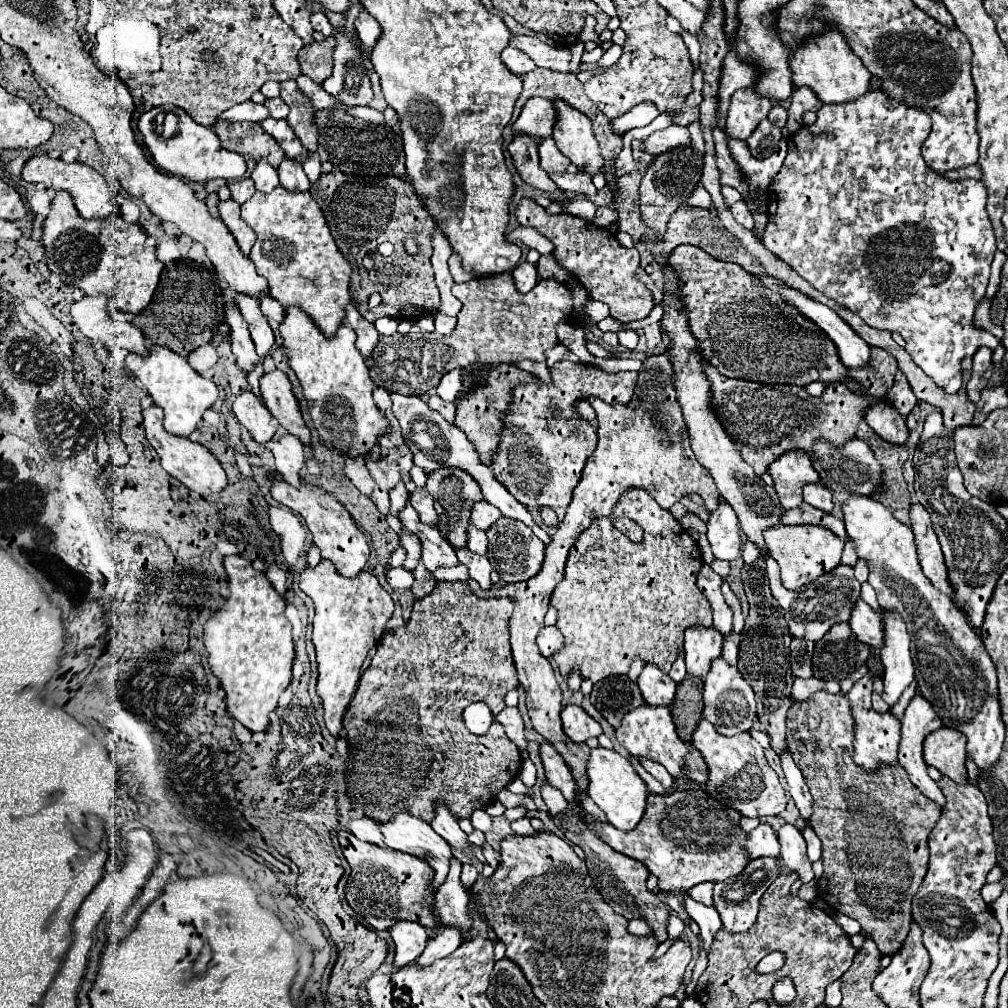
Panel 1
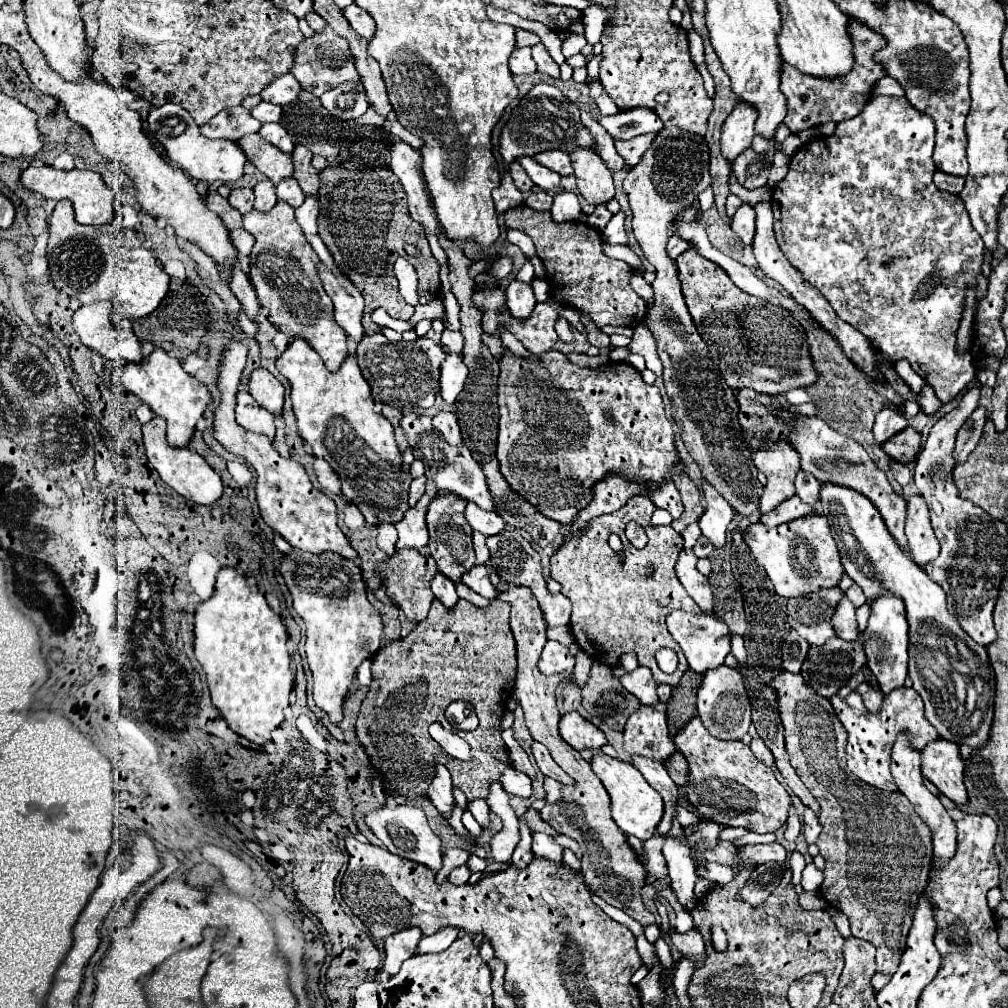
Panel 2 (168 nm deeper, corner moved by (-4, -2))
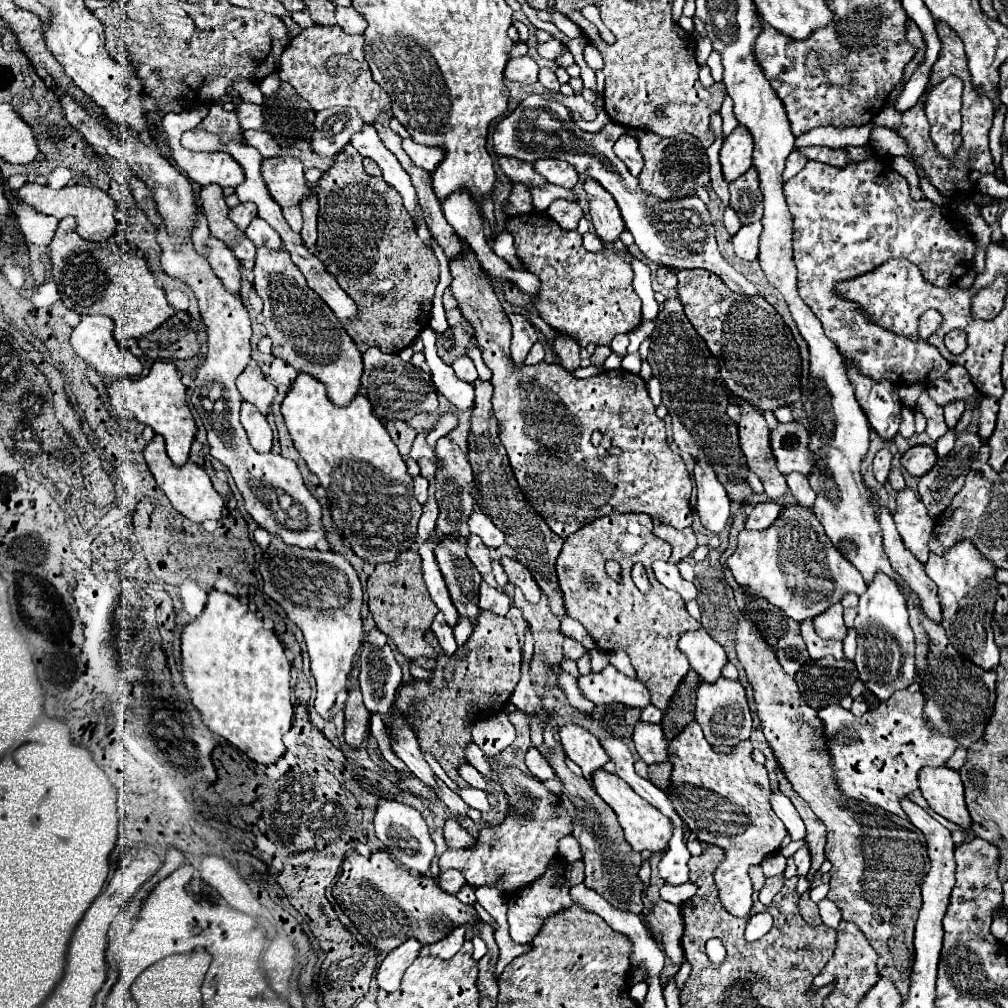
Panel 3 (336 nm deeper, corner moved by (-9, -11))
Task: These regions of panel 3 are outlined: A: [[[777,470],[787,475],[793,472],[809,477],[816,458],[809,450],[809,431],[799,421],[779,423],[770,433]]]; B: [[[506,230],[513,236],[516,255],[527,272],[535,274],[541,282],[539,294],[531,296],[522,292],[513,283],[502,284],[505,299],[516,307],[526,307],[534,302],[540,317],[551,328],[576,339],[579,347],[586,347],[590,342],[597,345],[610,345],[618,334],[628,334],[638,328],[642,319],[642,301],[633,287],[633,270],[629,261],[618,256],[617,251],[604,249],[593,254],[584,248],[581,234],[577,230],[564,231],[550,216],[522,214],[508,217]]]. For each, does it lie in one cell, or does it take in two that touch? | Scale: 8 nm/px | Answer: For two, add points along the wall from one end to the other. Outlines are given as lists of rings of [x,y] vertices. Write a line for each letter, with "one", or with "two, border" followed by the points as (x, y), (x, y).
A: one
B: one

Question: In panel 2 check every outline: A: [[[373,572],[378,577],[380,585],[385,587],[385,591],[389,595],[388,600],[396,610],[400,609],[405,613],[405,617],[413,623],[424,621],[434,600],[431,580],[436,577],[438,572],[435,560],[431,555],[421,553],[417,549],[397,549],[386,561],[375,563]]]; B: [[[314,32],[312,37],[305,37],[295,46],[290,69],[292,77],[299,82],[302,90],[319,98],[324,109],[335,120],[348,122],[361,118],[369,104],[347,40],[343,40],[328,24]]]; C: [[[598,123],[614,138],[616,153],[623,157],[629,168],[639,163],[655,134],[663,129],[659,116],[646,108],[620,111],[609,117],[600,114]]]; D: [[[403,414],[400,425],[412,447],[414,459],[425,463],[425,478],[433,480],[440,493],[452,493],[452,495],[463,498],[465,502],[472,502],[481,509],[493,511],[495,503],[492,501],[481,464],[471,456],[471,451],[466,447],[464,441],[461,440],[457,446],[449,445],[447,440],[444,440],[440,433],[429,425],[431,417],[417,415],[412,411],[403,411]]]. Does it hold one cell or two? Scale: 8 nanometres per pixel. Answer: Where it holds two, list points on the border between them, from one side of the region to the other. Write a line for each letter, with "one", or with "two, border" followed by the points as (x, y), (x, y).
A: one
B: two, border (361, 84), (346, 80), (323, 92), (319, 97)
C: two, border (654, 134), (652, 132), (645, 132), (626, 139), (622, 137), (614, 138)
D: one

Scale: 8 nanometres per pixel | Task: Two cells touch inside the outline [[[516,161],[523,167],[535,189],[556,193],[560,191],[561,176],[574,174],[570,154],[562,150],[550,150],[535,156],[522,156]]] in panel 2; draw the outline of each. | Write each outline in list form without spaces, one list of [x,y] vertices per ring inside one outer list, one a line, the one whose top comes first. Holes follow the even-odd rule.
[[[562,150],[543,151],[534,156],[535,161],[559,176],[574,174],[570,154]]]
[[[522,156],[516,161],[523,167],[535,189],[549,193],[560,191],[559,183],[562,177],[537,163],[534,156]]]

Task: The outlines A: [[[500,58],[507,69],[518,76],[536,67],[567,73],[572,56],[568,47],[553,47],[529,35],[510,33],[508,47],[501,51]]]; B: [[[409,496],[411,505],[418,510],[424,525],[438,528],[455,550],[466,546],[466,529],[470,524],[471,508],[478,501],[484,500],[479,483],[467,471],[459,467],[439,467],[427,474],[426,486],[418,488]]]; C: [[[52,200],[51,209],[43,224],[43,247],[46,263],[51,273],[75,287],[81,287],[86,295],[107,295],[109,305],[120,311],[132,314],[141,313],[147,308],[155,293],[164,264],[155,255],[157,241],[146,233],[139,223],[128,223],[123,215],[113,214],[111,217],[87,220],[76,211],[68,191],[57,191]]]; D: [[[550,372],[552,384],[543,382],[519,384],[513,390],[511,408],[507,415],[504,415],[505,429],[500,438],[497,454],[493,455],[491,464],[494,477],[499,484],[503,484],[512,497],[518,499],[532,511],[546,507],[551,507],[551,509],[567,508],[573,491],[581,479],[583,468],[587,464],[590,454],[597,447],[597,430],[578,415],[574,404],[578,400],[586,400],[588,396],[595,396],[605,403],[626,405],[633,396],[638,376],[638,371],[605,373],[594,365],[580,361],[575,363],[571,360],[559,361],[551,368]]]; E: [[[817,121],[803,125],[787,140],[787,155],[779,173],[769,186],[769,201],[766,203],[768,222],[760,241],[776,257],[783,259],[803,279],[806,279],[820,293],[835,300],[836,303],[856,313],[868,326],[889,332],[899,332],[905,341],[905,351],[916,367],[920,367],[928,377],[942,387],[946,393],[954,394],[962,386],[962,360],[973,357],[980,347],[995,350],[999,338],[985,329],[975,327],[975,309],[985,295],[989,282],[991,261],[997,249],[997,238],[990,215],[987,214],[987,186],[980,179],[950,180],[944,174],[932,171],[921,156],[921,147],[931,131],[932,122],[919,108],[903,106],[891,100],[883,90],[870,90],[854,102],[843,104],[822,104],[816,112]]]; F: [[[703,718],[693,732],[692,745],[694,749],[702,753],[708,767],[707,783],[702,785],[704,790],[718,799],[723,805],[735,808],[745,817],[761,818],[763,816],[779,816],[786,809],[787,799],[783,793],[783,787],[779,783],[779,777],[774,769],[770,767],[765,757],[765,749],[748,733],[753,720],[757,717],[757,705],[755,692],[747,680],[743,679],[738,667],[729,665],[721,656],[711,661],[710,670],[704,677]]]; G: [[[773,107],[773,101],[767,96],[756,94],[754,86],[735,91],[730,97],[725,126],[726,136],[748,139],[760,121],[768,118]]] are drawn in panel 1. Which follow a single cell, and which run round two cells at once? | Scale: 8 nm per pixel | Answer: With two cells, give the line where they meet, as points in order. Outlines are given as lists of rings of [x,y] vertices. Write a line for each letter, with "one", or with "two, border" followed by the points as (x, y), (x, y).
A: two, border (508, 46), (517, 46), (536, 66)
B: two, border (426, 486), (426, 490), (433, 498), (434, 508), (440, 516), (438, 527)
C: one
D: one
E: one
F: two, border (704, 718), (721, 734), (726, 736), (743, 731), (747, 732)
G: one

